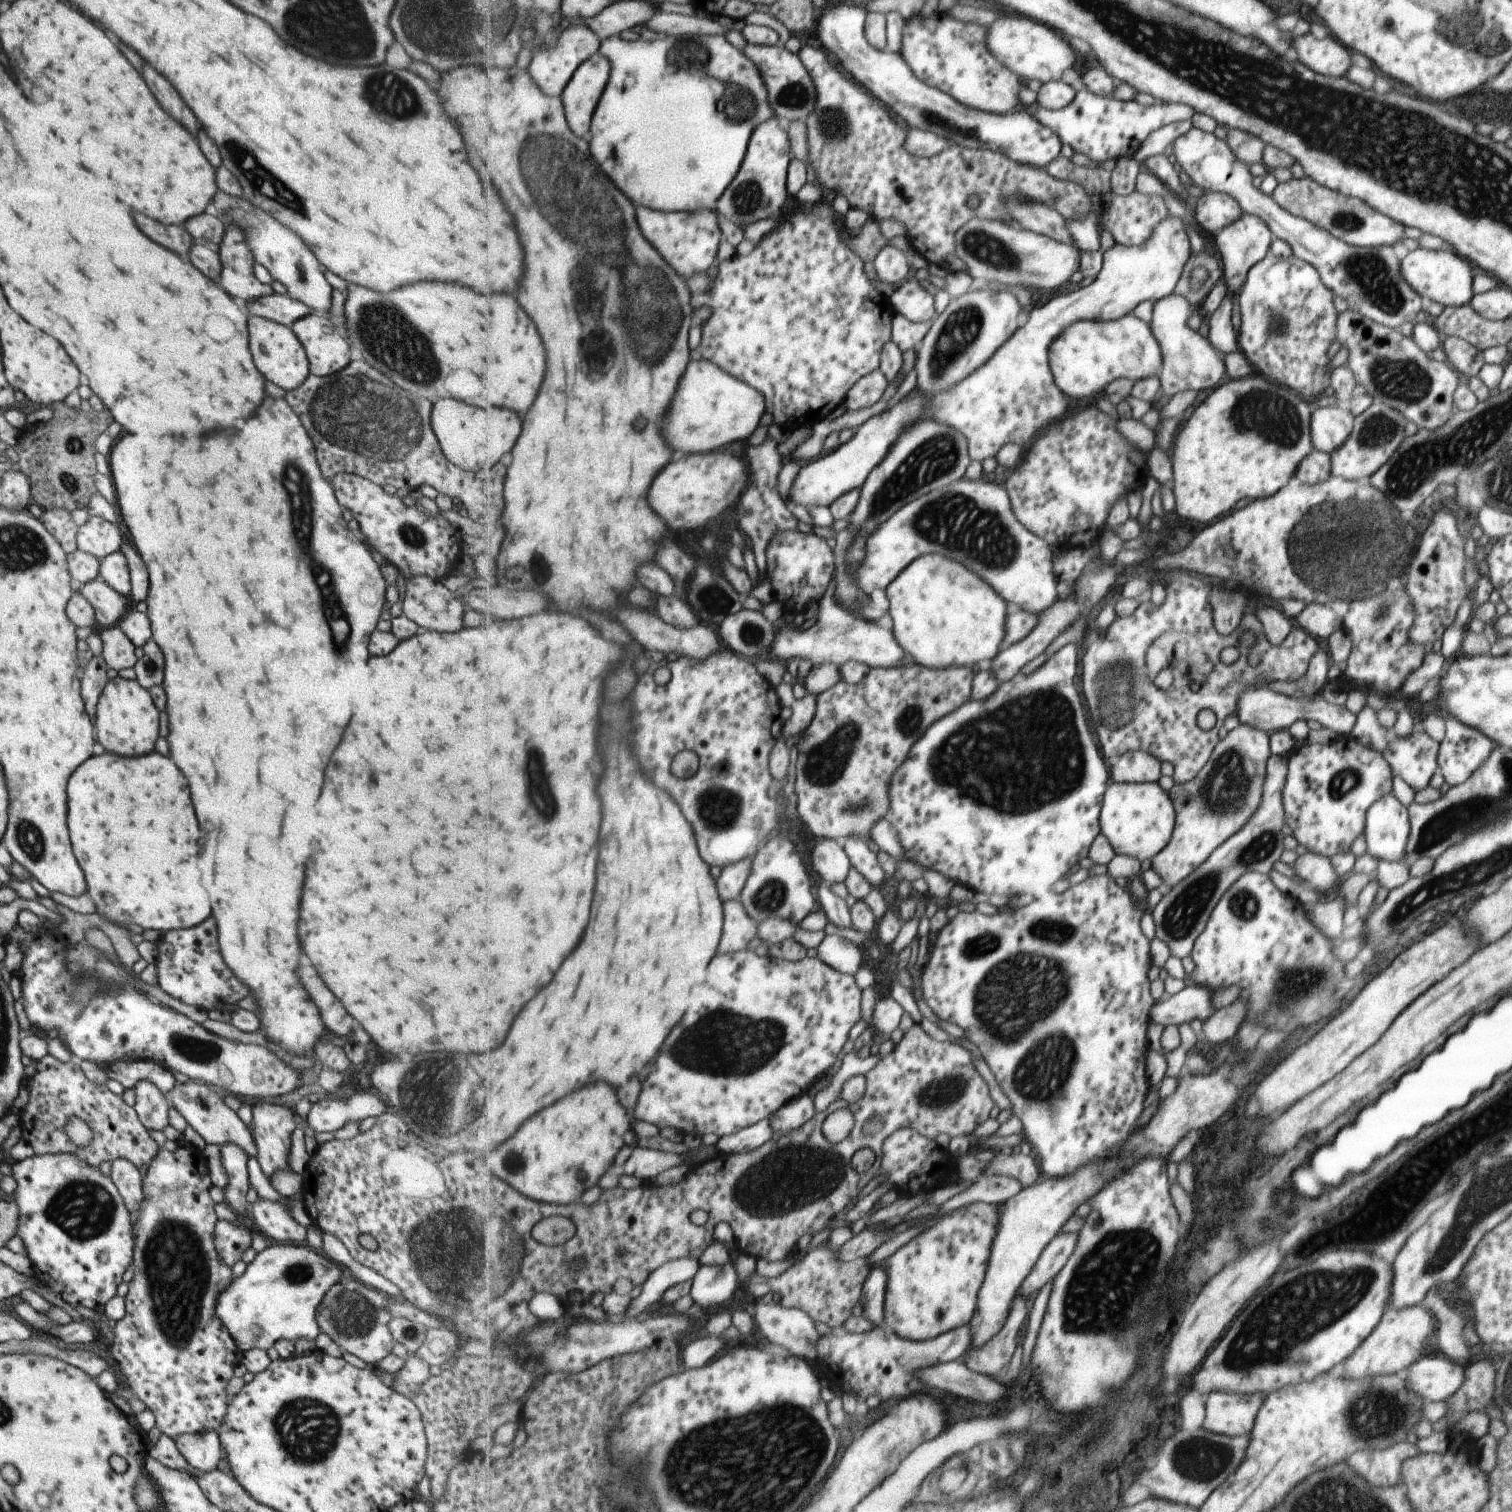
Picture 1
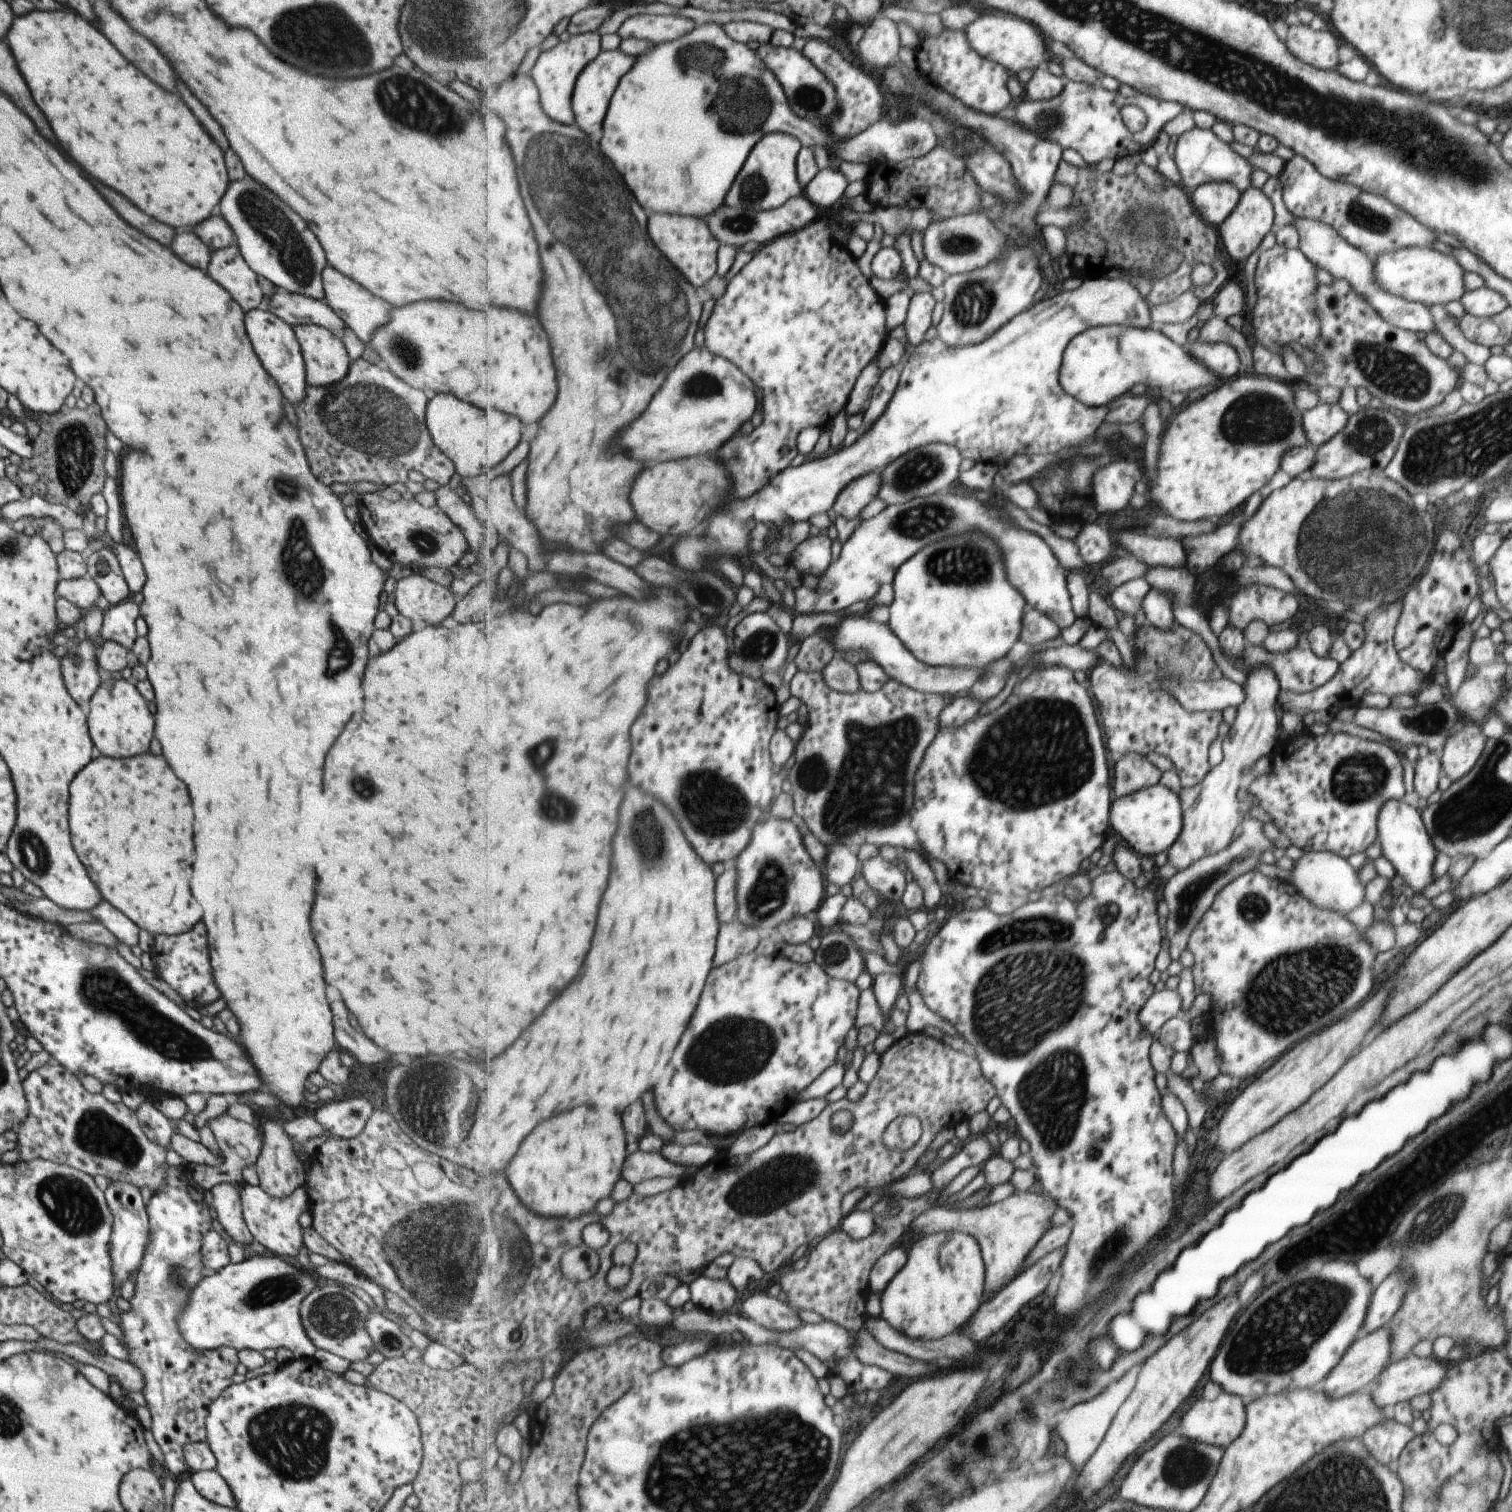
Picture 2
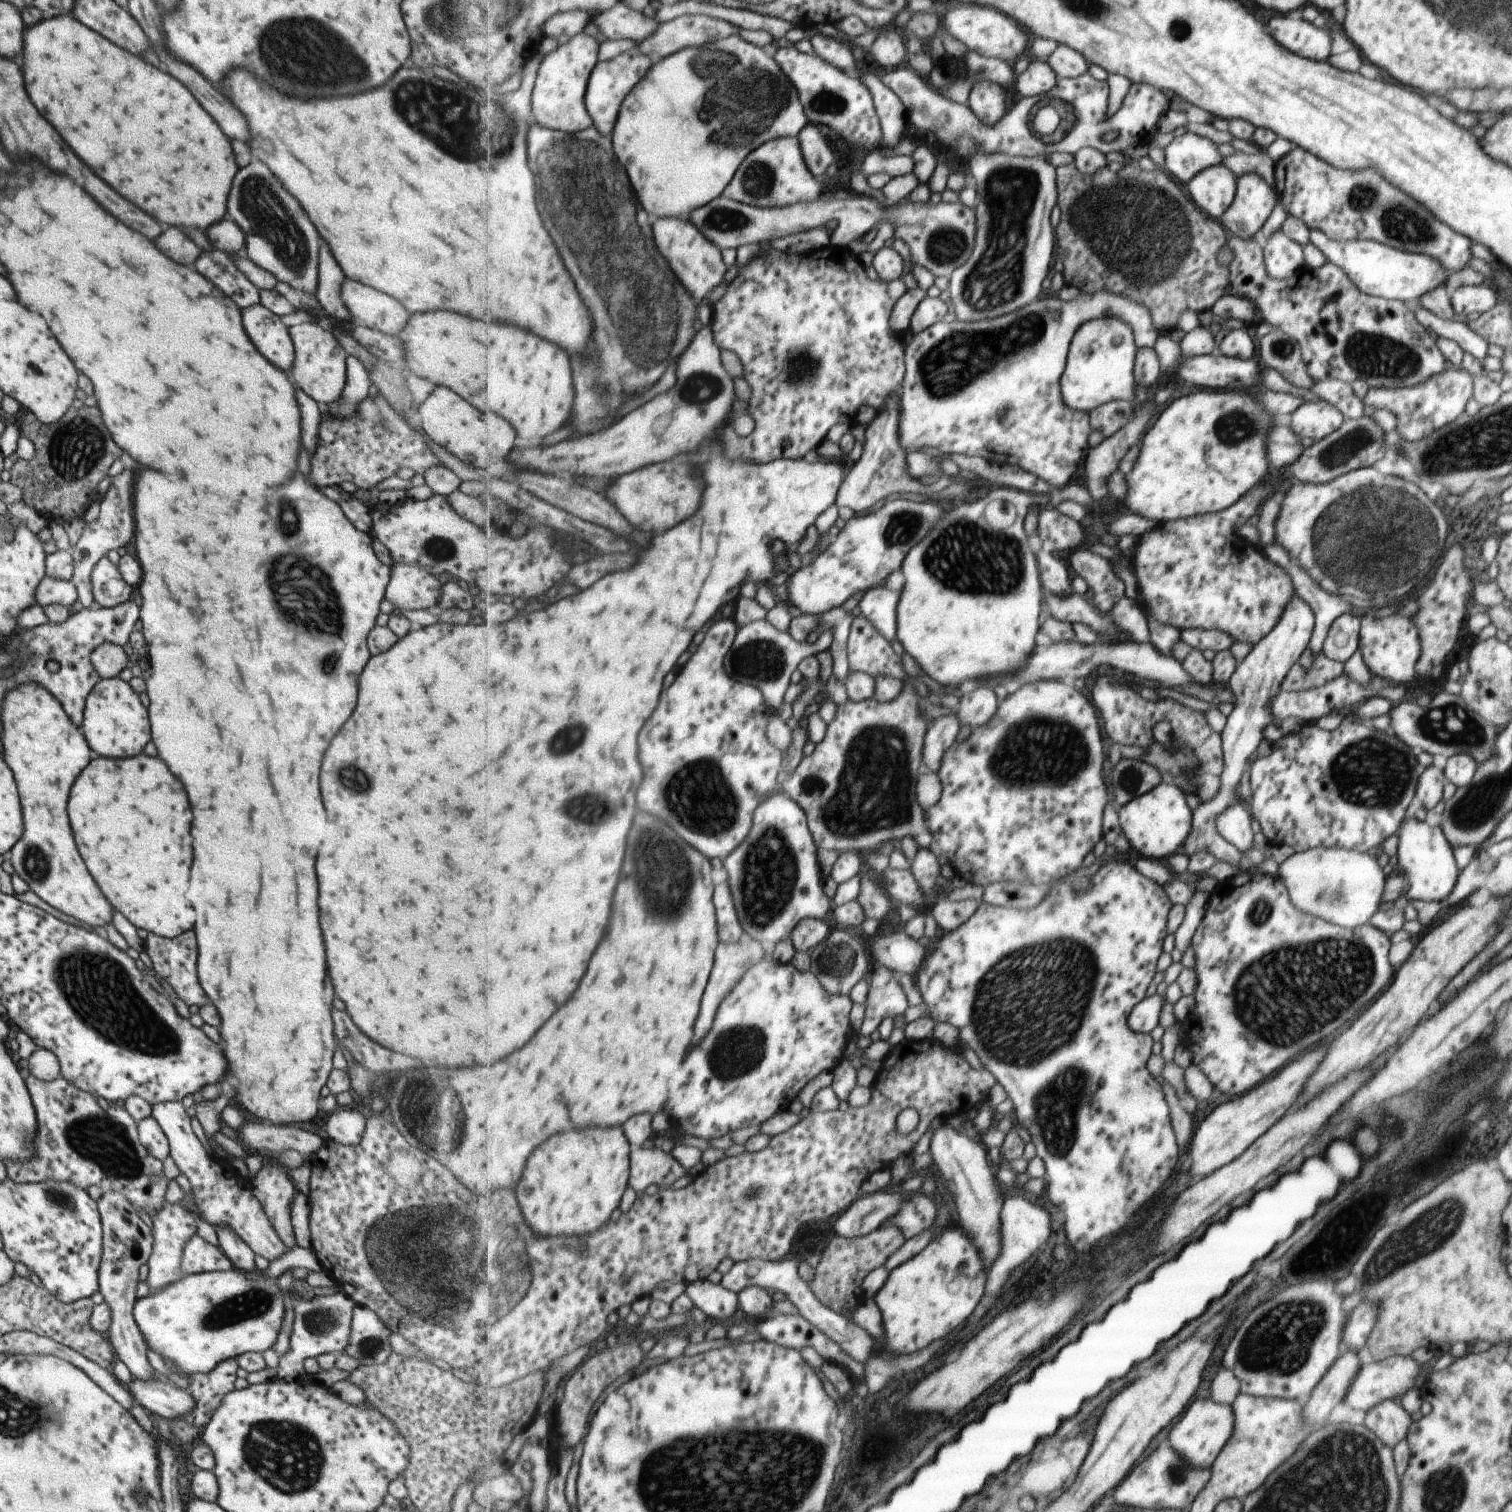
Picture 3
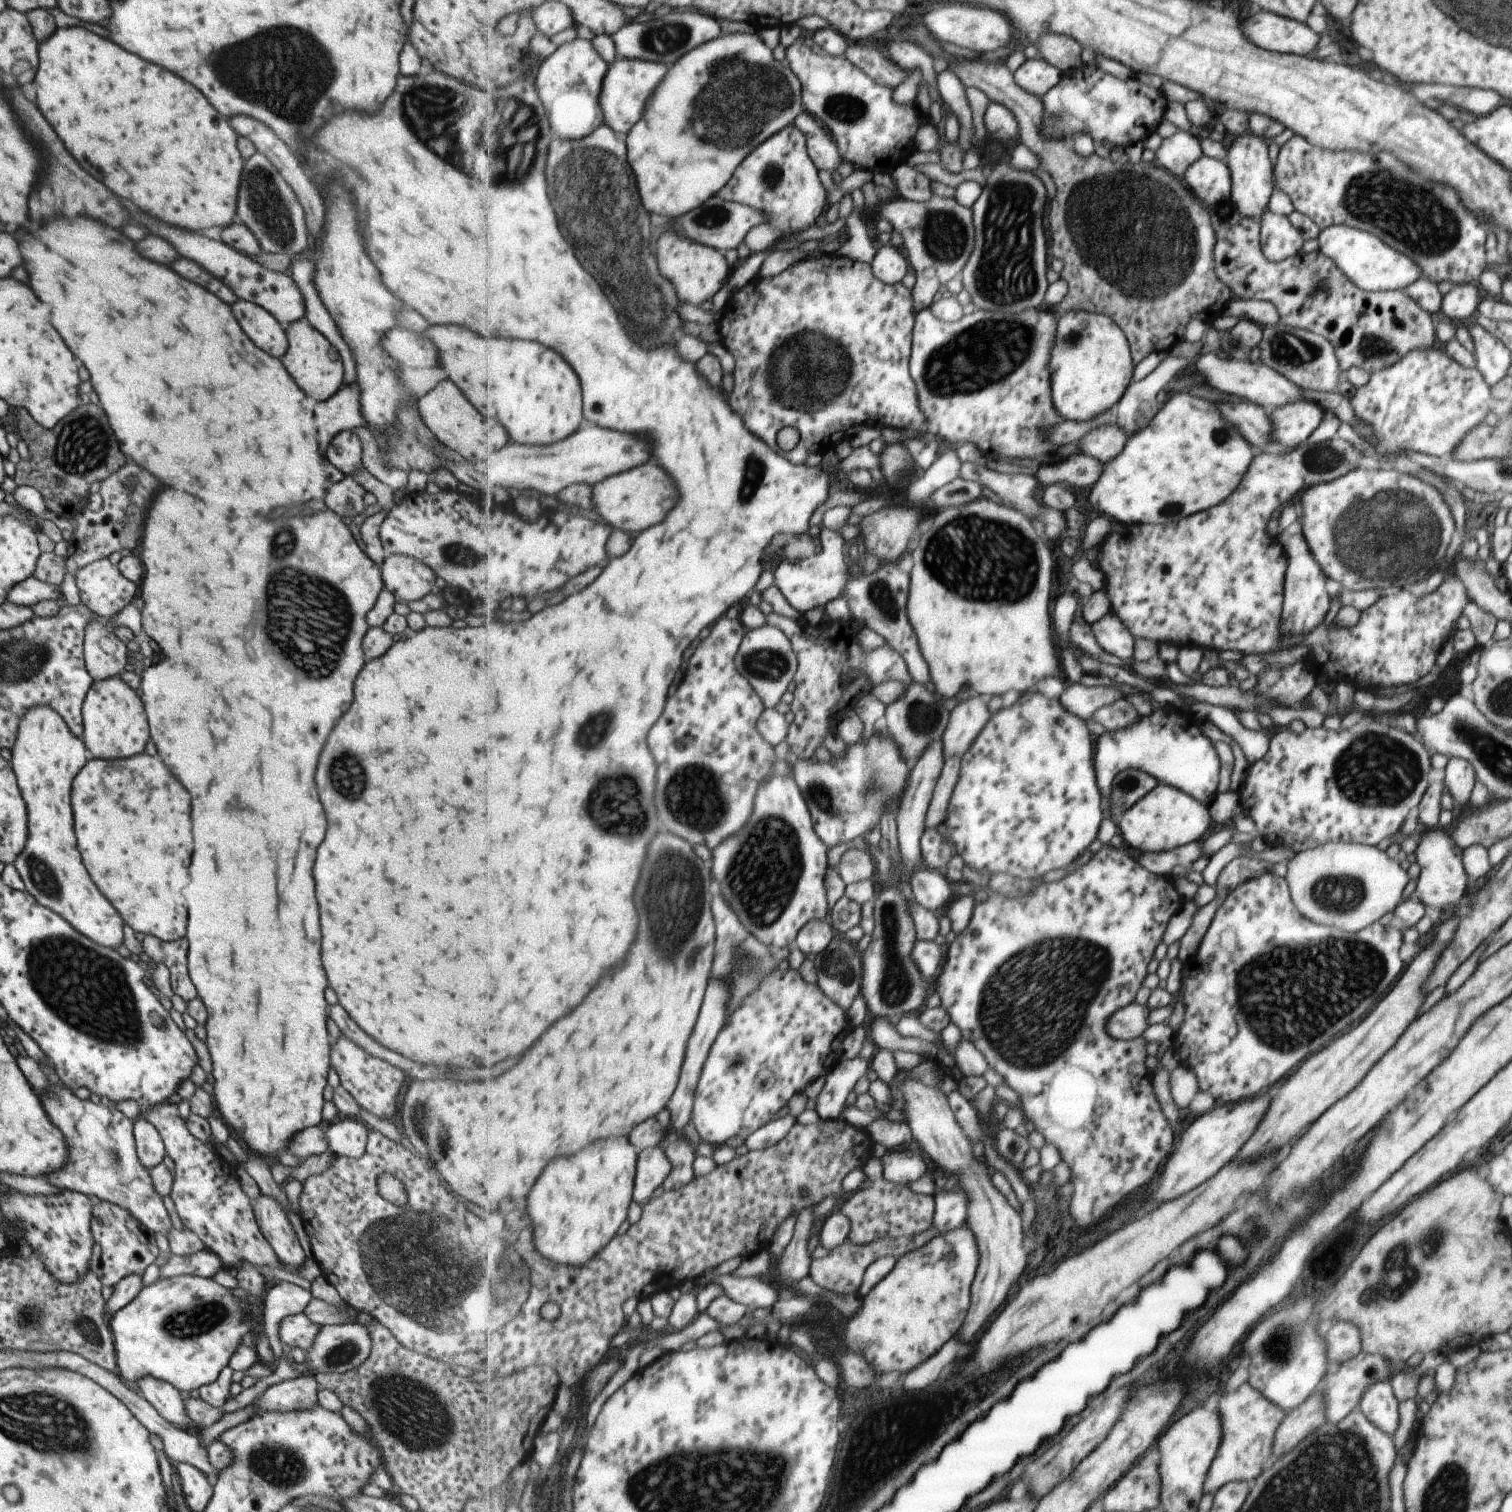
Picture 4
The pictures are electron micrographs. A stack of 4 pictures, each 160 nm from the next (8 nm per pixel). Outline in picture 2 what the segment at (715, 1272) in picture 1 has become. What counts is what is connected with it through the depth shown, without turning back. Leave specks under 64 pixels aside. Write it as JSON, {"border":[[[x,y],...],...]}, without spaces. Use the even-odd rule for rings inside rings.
{"border":[[[707,1272],[702,1273],[689,1286],[694,1307],[709,1313],[727,1313],[731,1306],[735,1306],[740,1295],[725,1277],[722,1280],[708,1278]]]}

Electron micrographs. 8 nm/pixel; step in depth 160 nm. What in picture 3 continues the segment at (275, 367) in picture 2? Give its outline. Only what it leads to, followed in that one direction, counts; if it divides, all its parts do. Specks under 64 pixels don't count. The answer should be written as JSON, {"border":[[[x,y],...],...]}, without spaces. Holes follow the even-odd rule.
{"border":[[[257,303],[241,310],[241,322],[247,338],[257,348],[257,352],[289,376],[294,346],[288,328],[281,323],[278,316]],[[295,388],[294,391],[299,404],[299,416],[301,416],[301,442],[303,442],[303,448],[311,452],[310,459],[317,440],[318,422],[321,417],[320,406],[300,388]]]}

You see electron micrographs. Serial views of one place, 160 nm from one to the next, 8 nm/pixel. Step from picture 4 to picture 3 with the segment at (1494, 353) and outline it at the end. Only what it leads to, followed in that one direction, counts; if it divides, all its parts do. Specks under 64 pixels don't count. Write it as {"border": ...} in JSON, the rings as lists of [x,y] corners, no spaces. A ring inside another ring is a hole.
{"border":[[[1416,303],[1411,305],[1411,309],[1414,310],[1415,320],[1427,328],[1428,331],[1435,332],[1438,338],[1445,338],[1453,340],[1462,352],[1468,352],[1474,358],[1477,358],[1480,362],[1483,362],[1484,358],[1489,356],[1489,343],[1487,340],[1474,332],[1466,326],[1460,318],[1454,318],[1452,320],[1444,320],[1438,318],[1435,314],[1431,314],[1429,310],[1421,308]]]}

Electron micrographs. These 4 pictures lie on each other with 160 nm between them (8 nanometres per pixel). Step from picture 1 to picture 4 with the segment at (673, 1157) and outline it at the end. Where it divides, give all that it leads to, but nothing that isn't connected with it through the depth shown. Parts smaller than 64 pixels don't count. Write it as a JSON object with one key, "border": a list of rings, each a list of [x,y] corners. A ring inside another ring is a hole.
{"border":[[[664,1146],[647,1148],[639,1153],[634,1202],[649,1202],[654,1197],[653,1192],[666,1183],[673,1168]]]}

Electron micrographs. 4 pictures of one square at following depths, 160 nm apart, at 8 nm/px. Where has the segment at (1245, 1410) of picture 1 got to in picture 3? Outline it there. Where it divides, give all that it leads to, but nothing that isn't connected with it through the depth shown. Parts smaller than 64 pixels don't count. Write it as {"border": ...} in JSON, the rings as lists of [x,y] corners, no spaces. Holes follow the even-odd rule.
{"border":[[[1196,1399],[1181,1414],[1181,1418],[1171,1426],[1168,1440],[1174,1452],[1177,1452],[1193,1468],[1211,1468],[1227,1440],[1230,1440],[1233,1435],[1233,1429],[1234,1413],[1229,1405],[1215,1403],[1210,1399]]]}

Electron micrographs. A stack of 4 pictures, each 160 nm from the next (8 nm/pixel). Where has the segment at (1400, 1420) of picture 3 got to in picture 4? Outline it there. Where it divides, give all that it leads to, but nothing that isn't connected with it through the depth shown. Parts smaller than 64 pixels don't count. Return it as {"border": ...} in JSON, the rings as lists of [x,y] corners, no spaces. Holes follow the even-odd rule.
{"border":[[[1379,1380],[1368,1387],[1357,1409],[1388,1436],[1393,1436],[1398,1426],[1398,1403],[1393,1397],[1390,1382]]]}

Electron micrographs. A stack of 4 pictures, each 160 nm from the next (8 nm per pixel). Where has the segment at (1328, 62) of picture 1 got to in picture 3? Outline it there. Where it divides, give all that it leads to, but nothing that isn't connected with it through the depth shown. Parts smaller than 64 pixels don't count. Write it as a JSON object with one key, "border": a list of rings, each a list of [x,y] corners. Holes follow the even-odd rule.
{"border":[[[1276,16],[1267,20],[1267,32],[1286,50],[1311,60],[1329,59],[1329,36],[1309,21],[1291,16]]]}

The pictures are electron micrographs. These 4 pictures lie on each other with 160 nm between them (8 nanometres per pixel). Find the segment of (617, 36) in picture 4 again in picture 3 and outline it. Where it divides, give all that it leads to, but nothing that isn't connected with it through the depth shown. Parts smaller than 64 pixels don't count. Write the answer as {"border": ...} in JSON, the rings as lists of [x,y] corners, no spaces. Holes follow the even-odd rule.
{"border":[[[683,15],[659,25],[653,36],[640,43],[638,49],[645,54],[654,50],[659,56],[666,57],[687,47],[702,47],[735,34],[740,35],[742,30],[723,19]]]}

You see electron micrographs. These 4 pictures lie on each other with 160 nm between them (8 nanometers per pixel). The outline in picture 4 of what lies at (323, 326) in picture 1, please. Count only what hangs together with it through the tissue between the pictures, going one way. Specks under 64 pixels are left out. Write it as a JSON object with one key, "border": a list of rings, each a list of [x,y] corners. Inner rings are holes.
{"border":[[[301,318],[295,323],[289,324],[285,329],[287,338],[287,350],[279,358],[283,368],[291,374],[295,384],[311,399],[325,401],[334,396],[342,386],[342,362],[338,353],[328,344],[327,340]]]}

